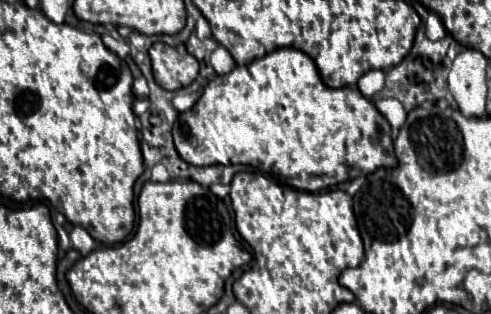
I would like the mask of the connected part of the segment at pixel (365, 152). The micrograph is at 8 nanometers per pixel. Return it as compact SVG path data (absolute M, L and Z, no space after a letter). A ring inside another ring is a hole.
M279 48L279 50L273 50L271 54L267 54L263 58L257 58L249 66L235 66L229 74L215 76L203 88L201 98L195 102L195 106L189 112L179 114L179 118L175 120L175 124L173 124L173 140L175 140L175 148L177 148L179 156L187 164L193 164L193 166L245 164L245 166L257 168L261 174L267 174L267 176L293 178L293 188L305 190L305 192L319 192L323 188L337 186L341 182L347 182L343 178L353 178L353 176L359 176L359 174L371 174L371 172L375 172L381 166L383 168L395 168L397 166L397 158L393 154L393 142L391 142L391 136L389 136L389 122L375 110L373 102L367 100L367 98L363 98L355 86L345 86L345 88L337 88L337 90L325 86L321 82L321 76L319 76L319 70L317 70L315 62L307 54L303 54L301 50L295 50L295 48Z

